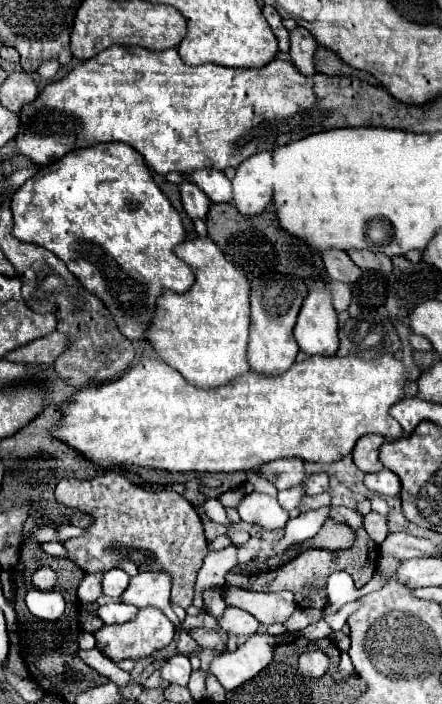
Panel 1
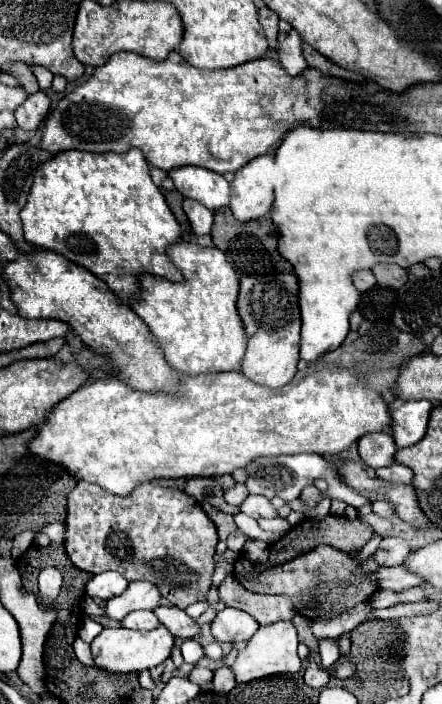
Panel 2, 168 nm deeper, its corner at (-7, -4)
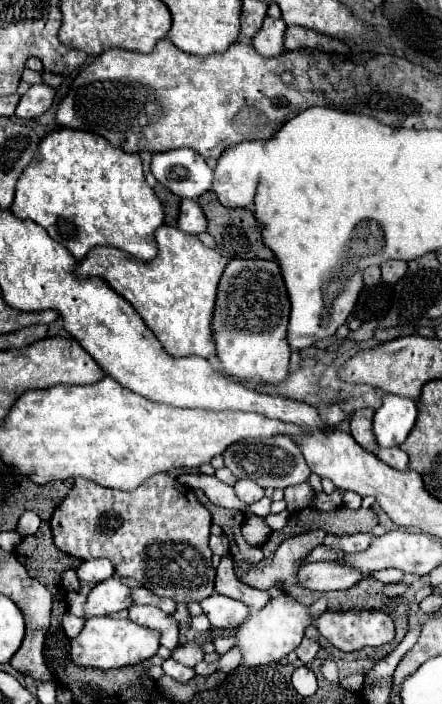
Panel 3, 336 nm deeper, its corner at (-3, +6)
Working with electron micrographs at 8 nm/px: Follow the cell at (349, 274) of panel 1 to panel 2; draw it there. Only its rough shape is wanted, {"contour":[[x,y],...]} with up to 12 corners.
{"contour":[[371,270],[353,272],[351,280],[359,292],[375,286]]}

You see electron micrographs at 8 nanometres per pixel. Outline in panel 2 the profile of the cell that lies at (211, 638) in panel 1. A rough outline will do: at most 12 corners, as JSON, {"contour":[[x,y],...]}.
{"contour":[[159,606],[155,616],[175,638],[195,640],[201,626],[179,608]]}

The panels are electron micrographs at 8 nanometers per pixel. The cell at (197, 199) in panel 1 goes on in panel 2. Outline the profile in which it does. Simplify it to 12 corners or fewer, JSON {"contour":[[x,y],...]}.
{"contour":[[183,200],[183,210],[197,236],[209,234],[213,212],[201,202]]}

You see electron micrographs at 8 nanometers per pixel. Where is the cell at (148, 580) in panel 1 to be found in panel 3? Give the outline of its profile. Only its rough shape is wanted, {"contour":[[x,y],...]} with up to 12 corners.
{"contour":[[119,578],[99,582],[87,596],[85,618],[129,608],[131,588]]}

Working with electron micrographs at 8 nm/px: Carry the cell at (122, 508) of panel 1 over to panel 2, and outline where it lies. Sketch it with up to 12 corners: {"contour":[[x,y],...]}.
{"contour":[[81,480],[65,550],[149,580],[181,610],[211,588],[217,532],[195,498]]}

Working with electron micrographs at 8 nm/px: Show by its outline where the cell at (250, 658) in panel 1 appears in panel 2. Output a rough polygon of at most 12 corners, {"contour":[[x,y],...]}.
{"contour":[[291,622],[261,626],[237,654],[237,684],[301,670]]}

